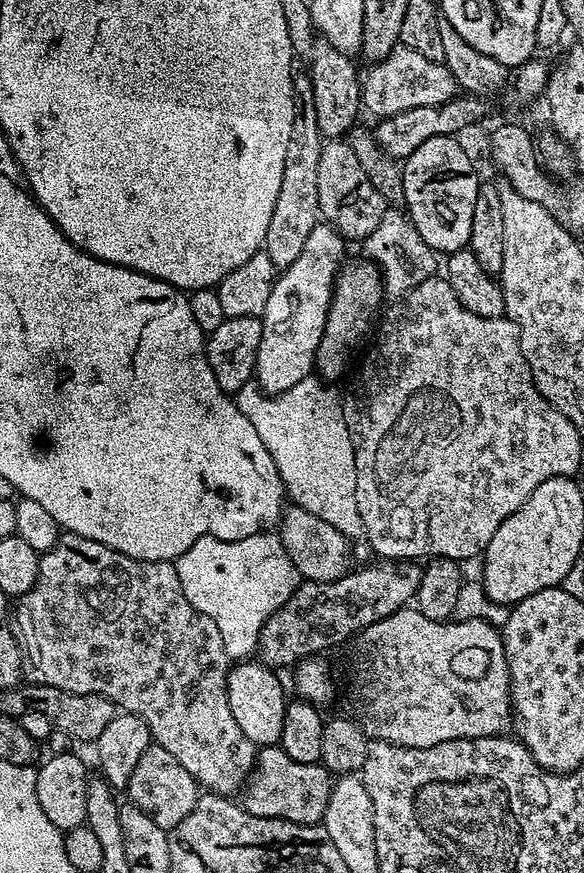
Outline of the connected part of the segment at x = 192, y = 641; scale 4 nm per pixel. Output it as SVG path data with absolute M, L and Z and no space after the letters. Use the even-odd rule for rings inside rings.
M75 534L61 535L56 547L41 555L36 585L15 601L14 628L31 671L33 668L43 683L78 695L102 695L112 700L125 713L139 714L147 723L151 739L159 747L174 754L174 758L178 758L178 762L186 766L186 770L201 789L212 794L236 794L232 792L238 791L243 784L244 788L249 783L258 763L258 746L250 738L246 738L246 734L242 734L242 726L234 722L234 714L228 701L230 661L226 654L226 646L222 646L222 634L218 634L218 626L214 626L210 617L202 614L186 598L175 563L167 560L130 558L110 546L99 544L97 540L88 540Z

